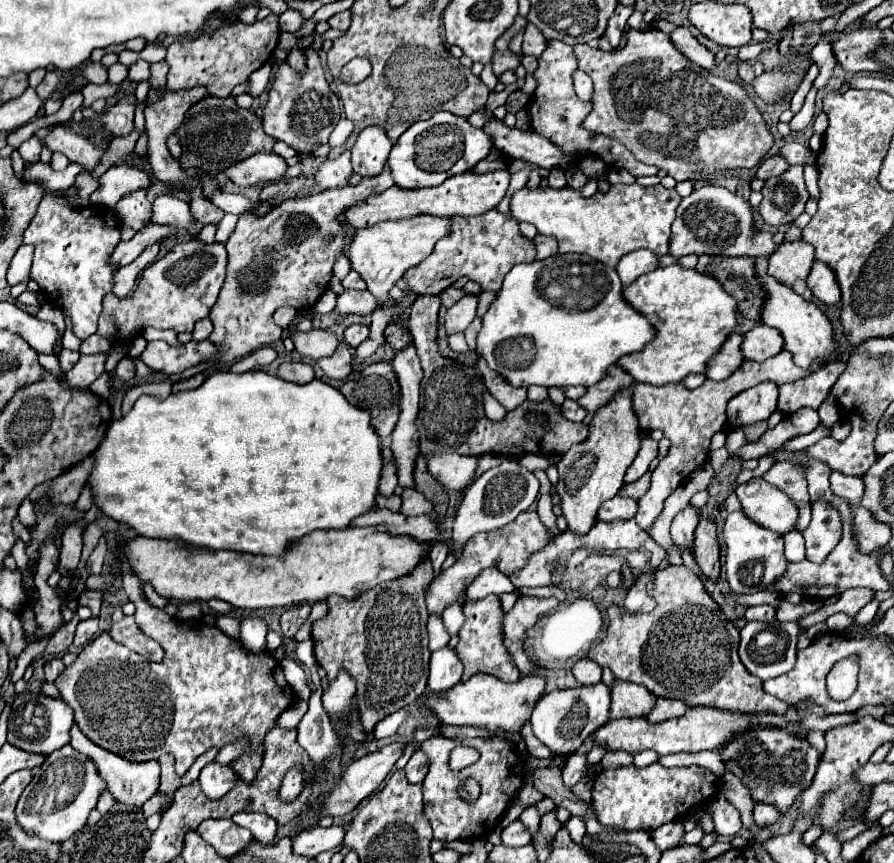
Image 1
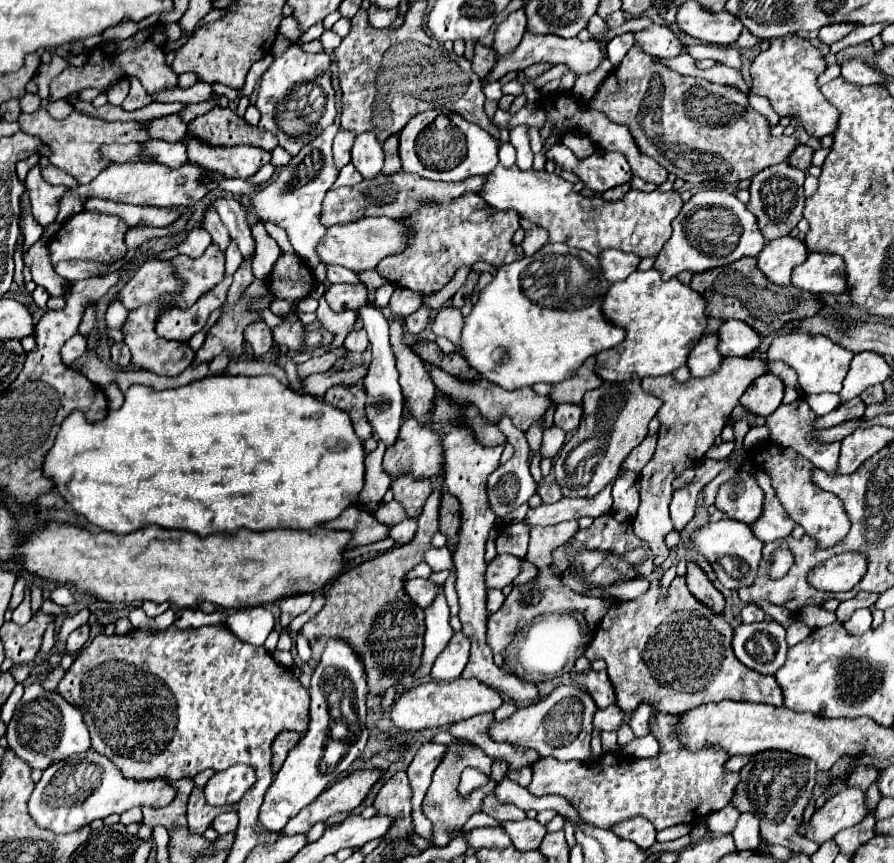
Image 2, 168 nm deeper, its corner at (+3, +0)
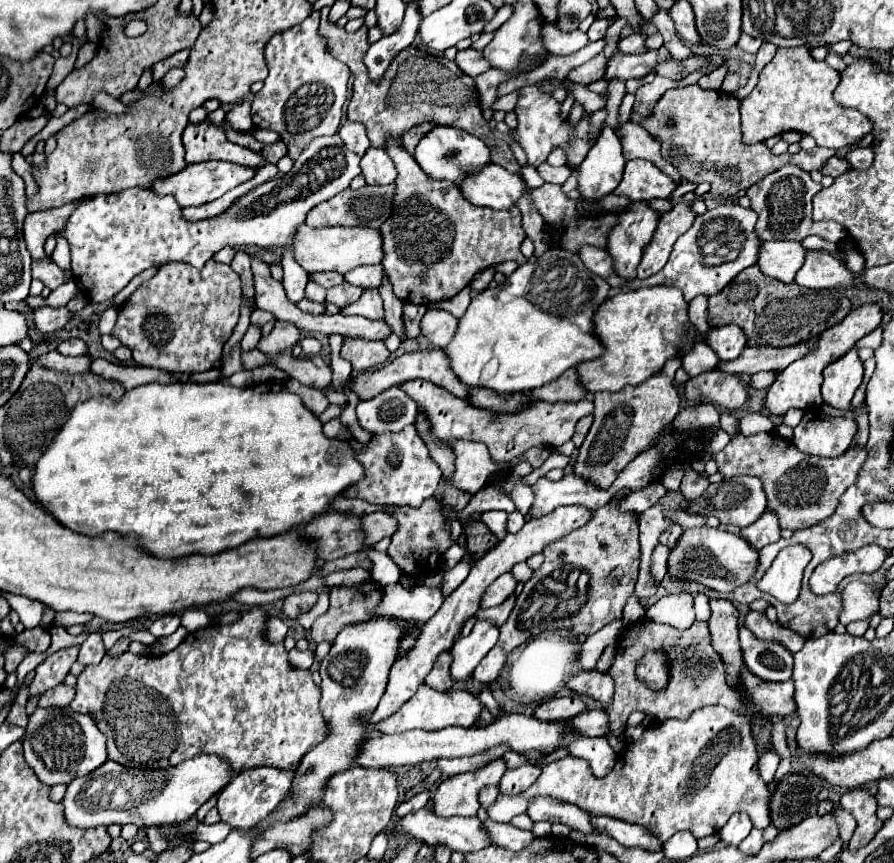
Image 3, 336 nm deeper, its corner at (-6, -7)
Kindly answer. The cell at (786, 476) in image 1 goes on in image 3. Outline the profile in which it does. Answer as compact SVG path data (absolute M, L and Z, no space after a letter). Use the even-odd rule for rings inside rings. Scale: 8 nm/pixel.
M768 510L768 512L764 512L764 518L756 520L756 524L752 524L752 526L746 526L740 534L744 538L748 538L748 542L752 542L752 546L758 546L758 550L762 550L768 544L778 542L782 538L780 532L782 532L782 528L778 524L778 516L772 510Z

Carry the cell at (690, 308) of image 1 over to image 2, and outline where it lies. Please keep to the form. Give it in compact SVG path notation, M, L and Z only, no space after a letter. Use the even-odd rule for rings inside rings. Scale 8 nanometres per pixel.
M657 269L635 271L631 277L619 281L619 283L613 283L603 299L601 311L609 323L625 329L625 341L595 357L595 373L603 381L631 381L633 375L637 375L641 379L657 377L657 375L673 373L675 369L683 367L687 363L689 351L699 341L699 337L703 335L703 329L707 325L703 301L705 299L699 297L699 293L695 293L691 287L683 285L679 279L663 281L661 271L657 271Z

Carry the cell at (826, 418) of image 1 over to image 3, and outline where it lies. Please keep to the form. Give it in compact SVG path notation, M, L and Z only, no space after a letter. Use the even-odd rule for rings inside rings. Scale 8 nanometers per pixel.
M858 348L848 350L842 358L830 362L824 368L822 398L826 404L838 410L846 410L858 386L862 384L864 366L858 358Z

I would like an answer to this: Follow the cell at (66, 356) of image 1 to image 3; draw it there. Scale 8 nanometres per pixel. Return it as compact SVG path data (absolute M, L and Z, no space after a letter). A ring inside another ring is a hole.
M70 338L58 346L58 352L62 356L84 356L88 352L88 346L80 338Z

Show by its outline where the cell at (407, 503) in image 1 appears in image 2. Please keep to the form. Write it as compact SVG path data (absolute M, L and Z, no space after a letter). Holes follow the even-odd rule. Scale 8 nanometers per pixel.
M391 501L391 503L381 503L375 511L373 511L375 519L379 519L381 523L387 523L389 527L391 525L397 525L401 523L403 519L407 519L403 507L397 503L397 501Z

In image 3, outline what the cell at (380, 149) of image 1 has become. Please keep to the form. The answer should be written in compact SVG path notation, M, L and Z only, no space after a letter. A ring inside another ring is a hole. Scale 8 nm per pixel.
M370 146L370 150L362 156L360 168L366 184L392 184L396 180L394 162L388 158L388 152L384 148Z

